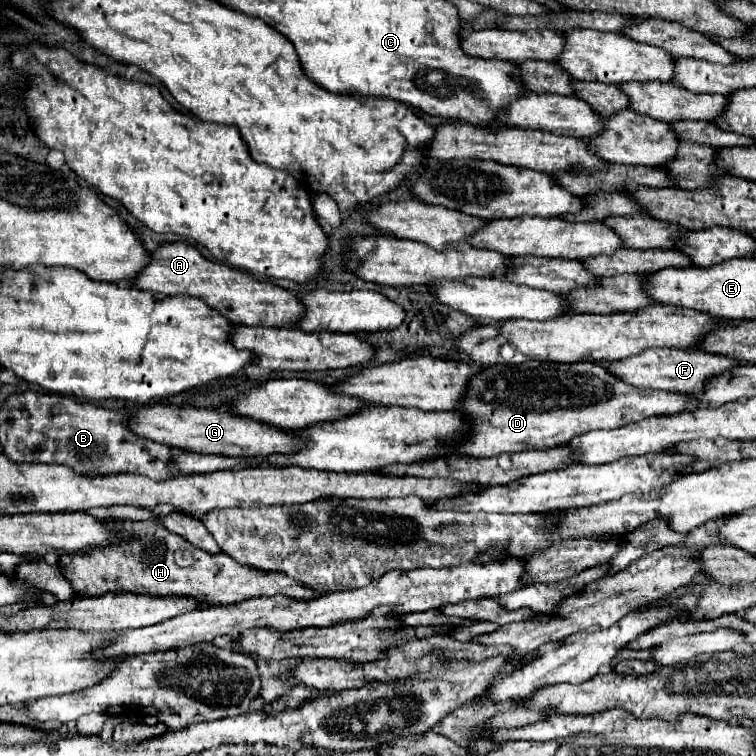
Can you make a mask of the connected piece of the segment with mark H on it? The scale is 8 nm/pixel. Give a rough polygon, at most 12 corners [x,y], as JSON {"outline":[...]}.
{"outline":[[160,522],[140,542],[60,556],[80,596],[134,592],[208,604],[314,590],[194,548]]}

